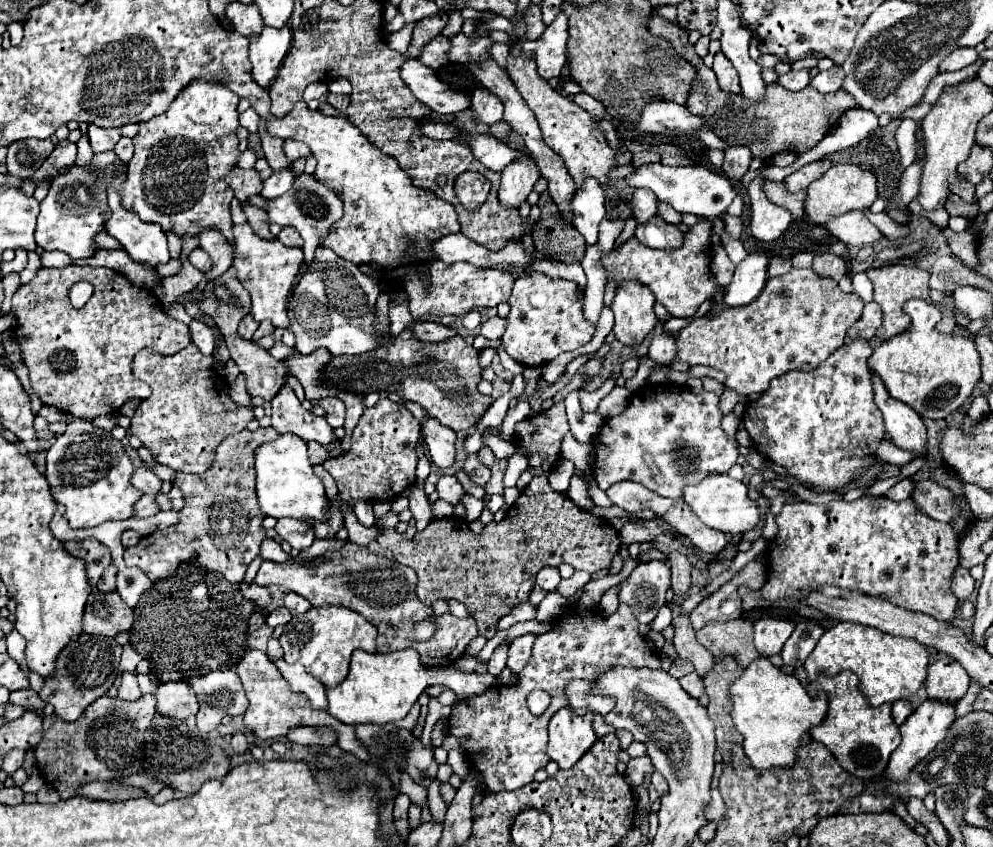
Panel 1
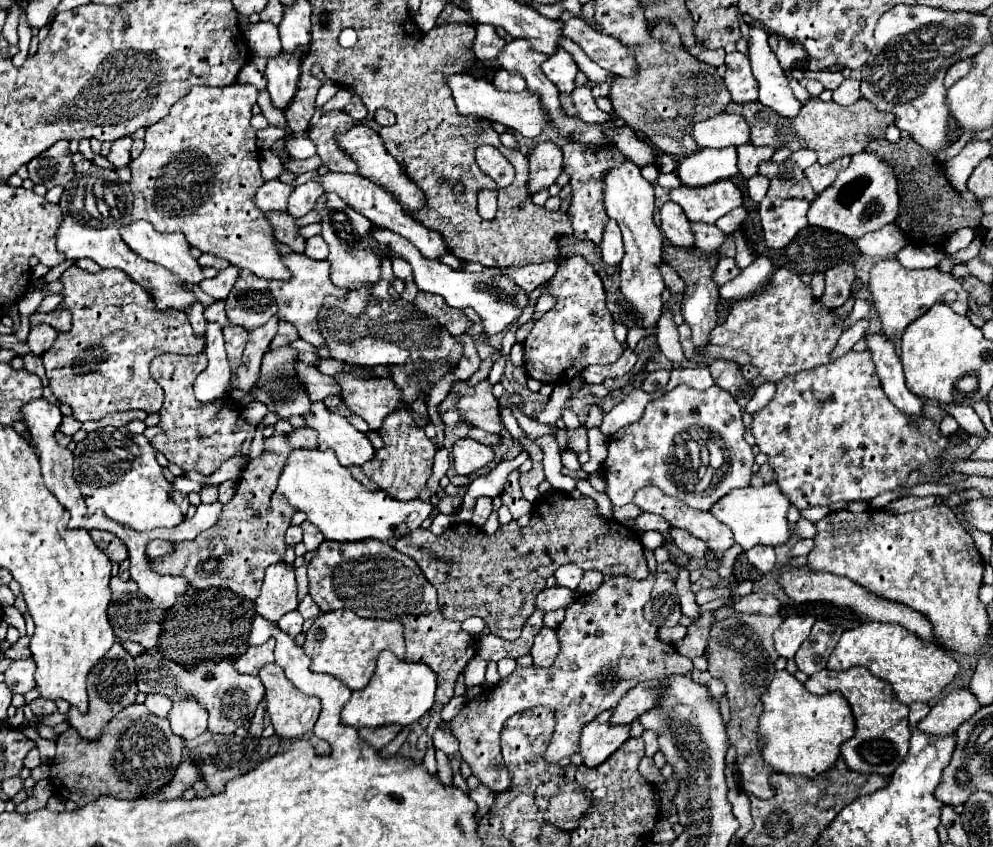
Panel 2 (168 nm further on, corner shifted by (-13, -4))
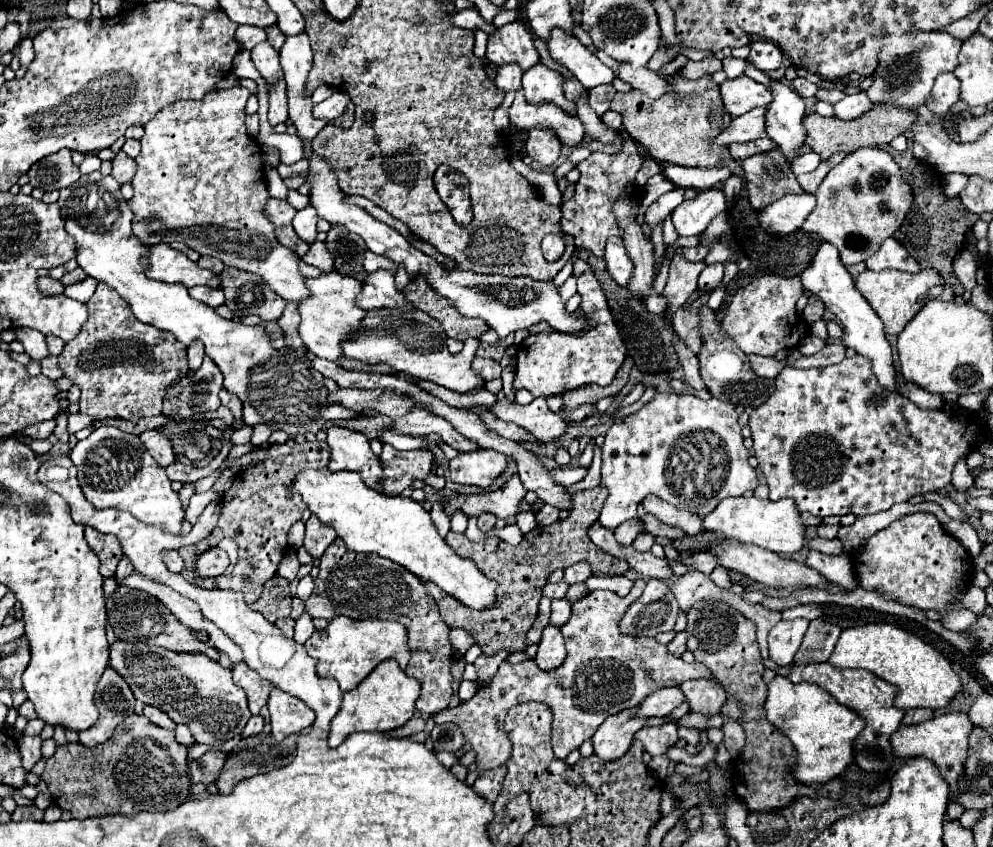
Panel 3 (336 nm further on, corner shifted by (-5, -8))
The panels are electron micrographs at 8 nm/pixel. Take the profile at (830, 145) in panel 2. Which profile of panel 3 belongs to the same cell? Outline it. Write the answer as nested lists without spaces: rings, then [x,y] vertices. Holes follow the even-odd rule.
[[[878,104],[868,114],[864,114],[858,120],[852,120],[852,122],[844,122],[844,120],[834,118],[834,116],[824,118],[820,114],[810,114],[810,116],[804,118],[804,126],[808,130],[806,144],[812,146],[812,150],[818,152],[822,156],[822,160],[826,160],[834,152],[850,154],[852,150],[858,150],[858,148],[864,148],[864,146],[884,146],[884,144],[892,142],[892,138],[896,138],[898,134],[904,134],[906,130],[910,130],[910,126],[916,120],[918,120],[916,112],[896,108],[896,106],[888,106],[888,104]]]

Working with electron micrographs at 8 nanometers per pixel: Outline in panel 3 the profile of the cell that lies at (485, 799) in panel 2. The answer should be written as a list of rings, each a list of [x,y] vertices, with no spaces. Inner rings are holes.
[[[498,766],[496,770],[488,770],[488,772],[484,772],[484,774],[478,776],[478,780],[474,782],[474,790],[482,798],[486,798],[488,802],[494,802],[496,796],[500,794],[504,776],[506,776],[506,766]]]

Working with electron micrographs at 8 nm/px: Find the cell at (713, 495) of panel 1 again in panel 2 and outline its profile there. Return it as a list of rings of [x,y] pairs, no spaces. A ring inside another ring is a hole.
[[[766,484],[762,488],[746,486],[740,490],[732,490],[724,498],[720,498],[710,508],[710,512],[734,532],[734,540],[744,550],[750,550],[756,544],[778,546],[790,538],[790,526],[788,526],[788,518],[786,518],[788,504],[790,504],[790,500],[788,500],[788,496],[784,496],[780,492],[778,484]]]

